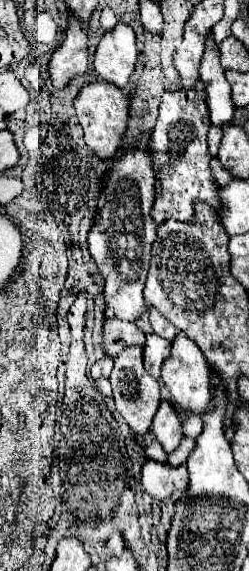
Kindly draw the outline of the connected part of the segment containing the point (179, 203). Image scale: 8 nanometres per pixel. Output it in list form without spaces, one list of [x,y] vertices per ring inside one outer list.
[[[201,81],[191,89],[163,93],[159,117],[149,141],[157,177],[153,205],[155,223],[163,223],[171,217],[177,221],[189,221],[189,217],[193,217],[193,201],[205,201],[211,207],[217,205],[217,185],[211,177],[211,157],[207,151],[209,127],[209,109],[205,105],[205,89],[201,89]]]

